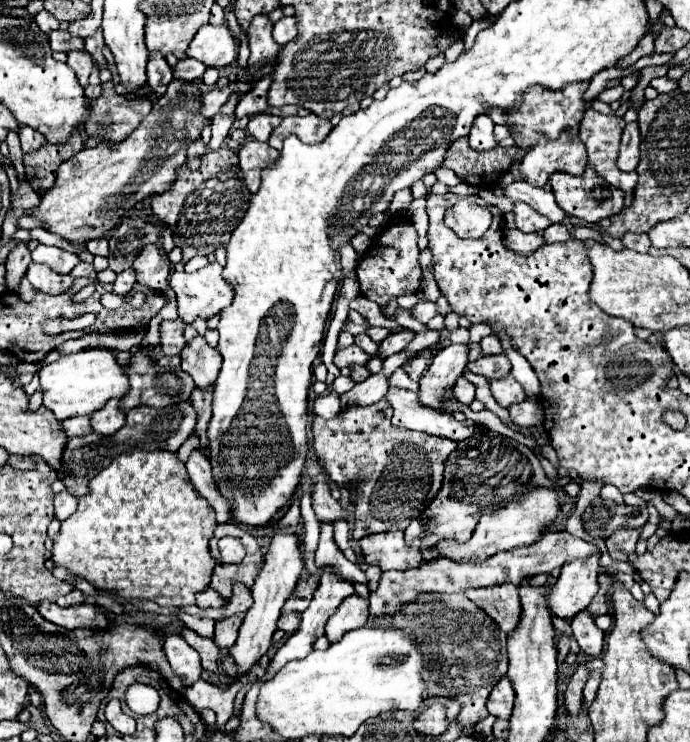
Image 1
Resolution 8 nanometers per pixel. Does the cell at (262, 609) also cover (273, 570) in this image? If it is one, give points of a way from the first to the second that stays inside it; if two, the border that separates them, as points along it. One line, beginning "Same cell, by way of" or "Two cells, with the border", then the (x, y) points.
Same cell, by way of (262, 590)

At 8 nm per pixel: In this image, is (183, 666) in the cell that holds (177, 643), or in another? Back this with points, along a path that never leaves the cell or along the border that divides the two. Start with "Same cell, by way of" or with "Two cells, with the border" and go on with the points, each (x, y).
Same cell, by way of (184, 655)

